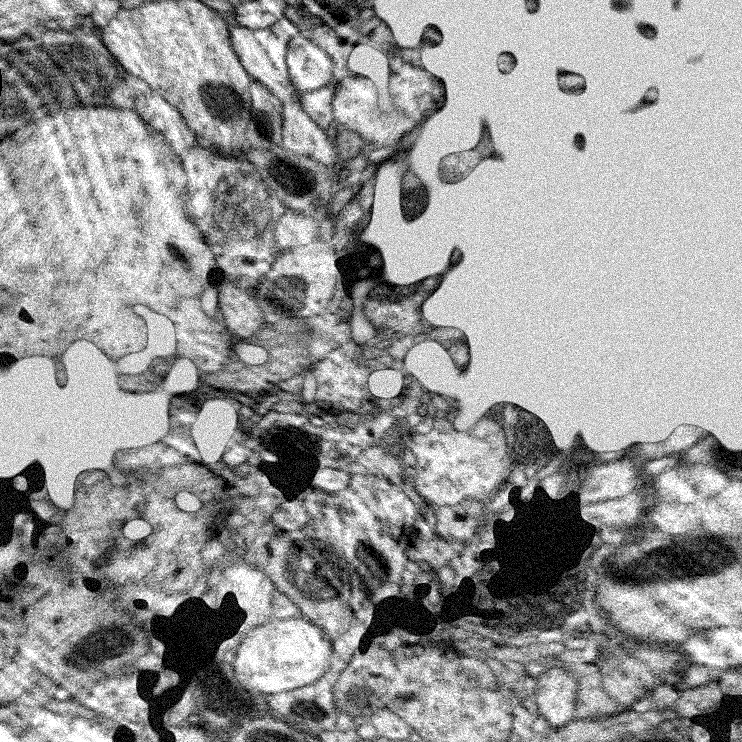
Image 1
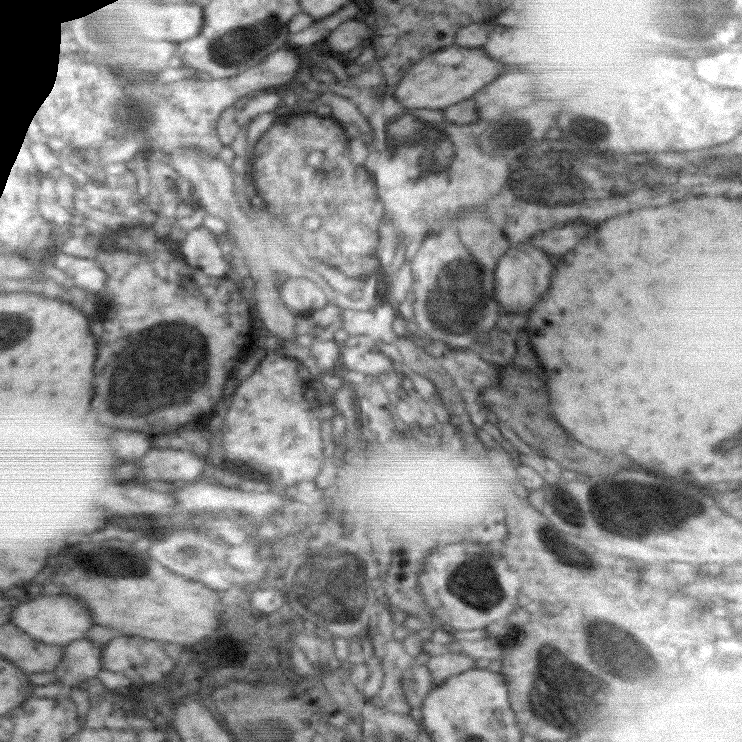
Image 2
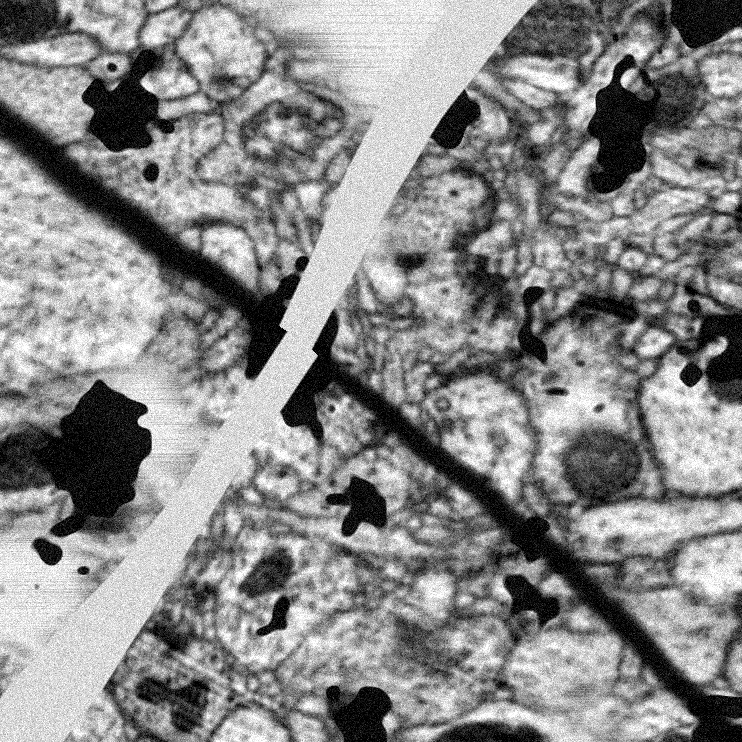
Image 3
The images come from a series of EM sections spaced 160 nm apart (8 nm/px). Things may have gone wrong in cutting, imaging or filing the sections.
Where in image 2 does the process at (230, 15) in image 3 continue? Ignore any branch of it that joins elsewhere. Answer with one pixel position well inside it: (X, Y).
(442, 78)

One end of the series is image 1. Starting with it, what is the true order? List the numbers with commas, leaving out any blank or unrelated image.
1, 2, 3

